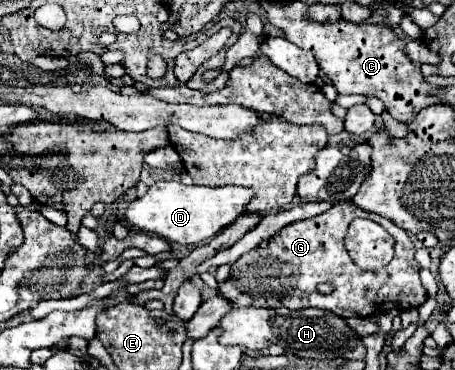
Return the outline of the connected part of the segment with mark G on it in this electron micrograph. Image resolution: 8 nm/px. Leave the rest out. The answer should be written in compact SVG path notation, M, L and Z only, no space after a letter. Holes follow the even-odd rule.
M336 203L326 213L312 219L294 221L280 229L274 237L260 243L256 249L244 253L230 267L230 277L218 283L218 295L232 303L234 309L240 307L264 307L264 309L306 309L320 307L330 309L338 317L372 317L390 309L412 309L426 301L426 289L418 277L420 265L414 261L414 245L408 233L392 221L366 213L354 203ZM356 217L366 217L376 221L395 240L394 259L376 271L360 269L348 255L344 247L344 237L348 225ZM322 281L332 281L334 291L330 295L320 295L316 285Z

